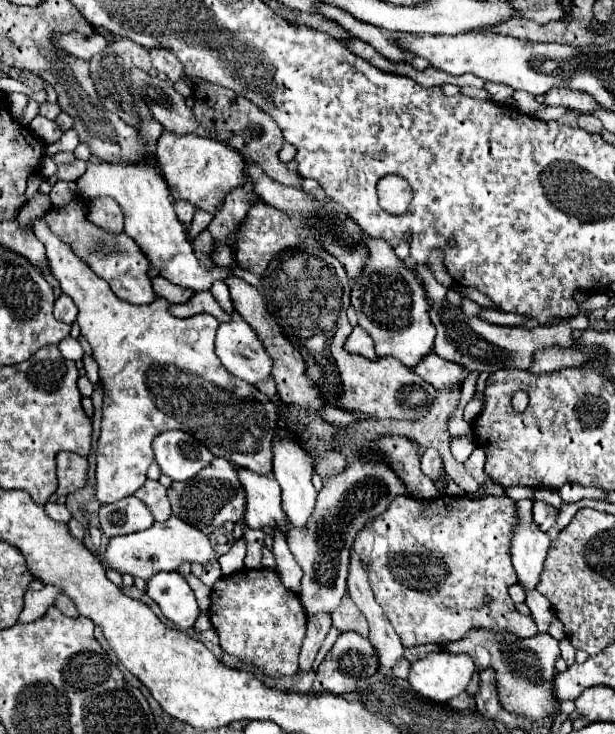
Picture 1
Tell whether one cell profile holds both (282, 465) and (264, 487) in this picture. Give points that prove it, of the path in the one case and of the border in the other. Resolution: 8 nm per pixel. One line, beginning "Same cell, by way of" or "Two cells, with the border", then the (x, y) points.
Two cells, with the border (272, 475), (274, 475), (275, 480), (279, 483), (281, 489), (282, 509), (285, 513), (285, 516), (287, 517), (290, 527)

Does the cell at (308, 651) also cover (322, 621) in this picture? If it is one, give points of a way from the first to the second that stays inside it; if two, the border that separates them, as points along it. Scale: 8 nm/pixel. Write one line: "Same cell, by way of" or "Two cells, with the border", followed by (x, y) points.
Same cell, by way of (316, 639), (322, 631)

